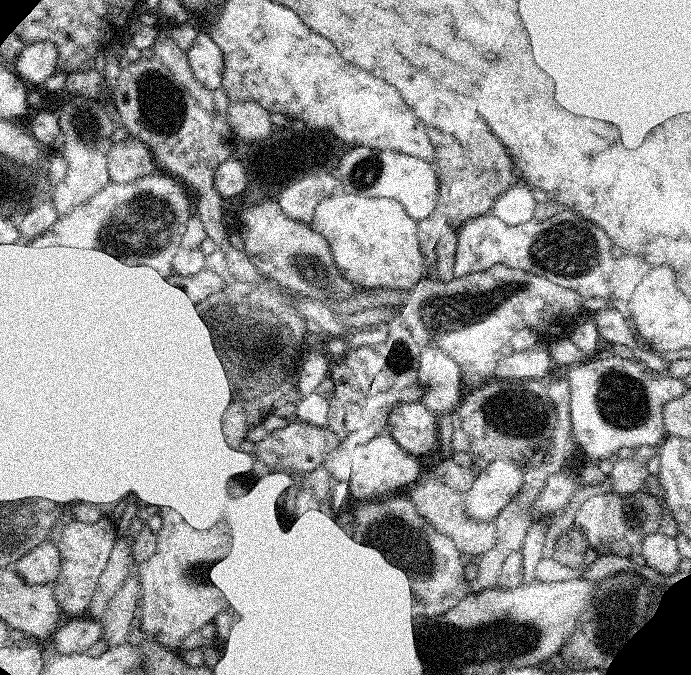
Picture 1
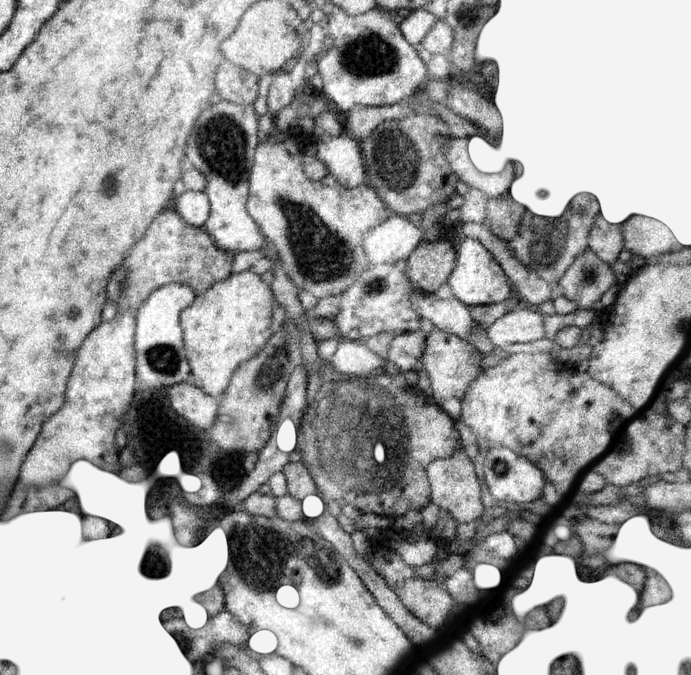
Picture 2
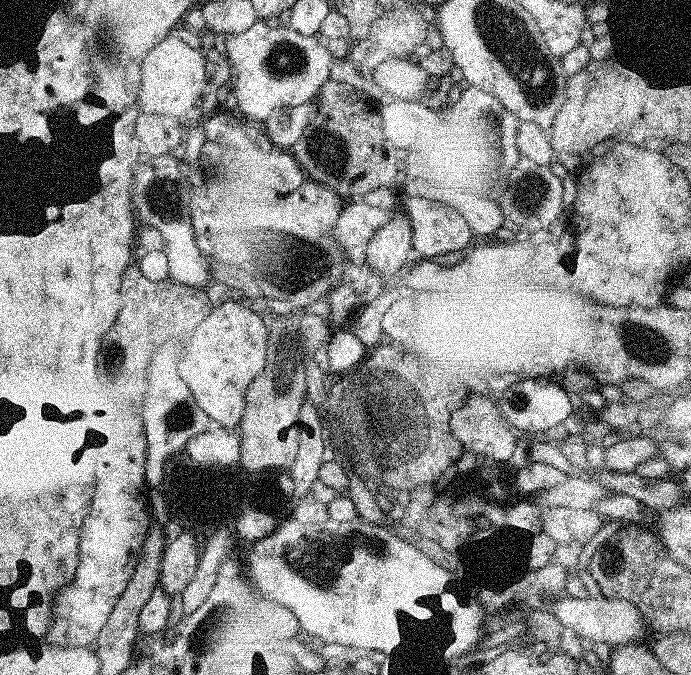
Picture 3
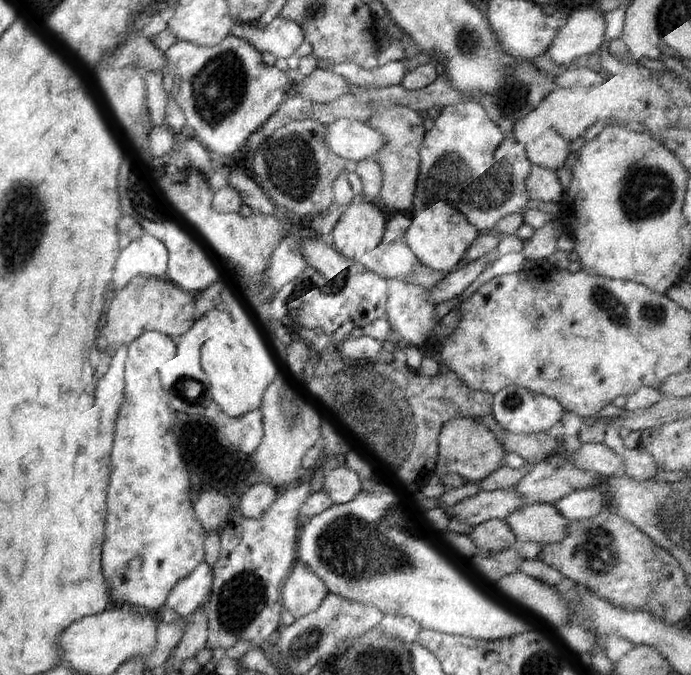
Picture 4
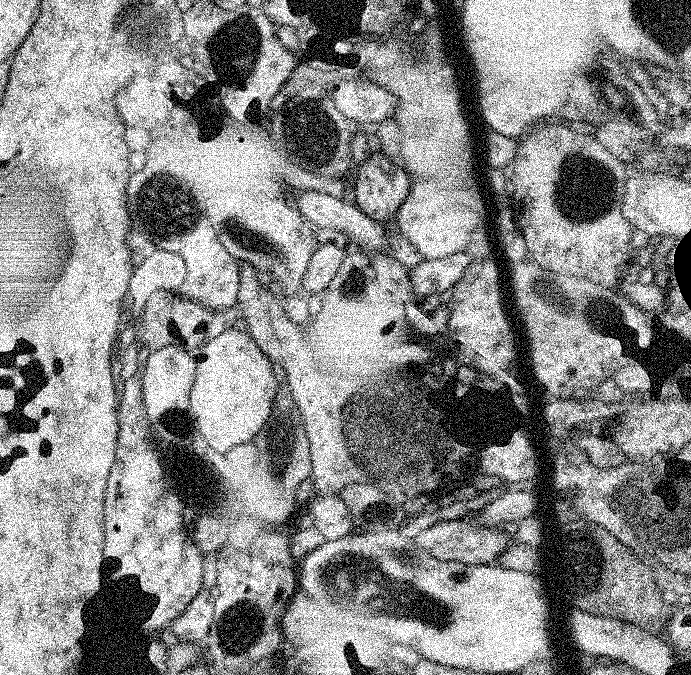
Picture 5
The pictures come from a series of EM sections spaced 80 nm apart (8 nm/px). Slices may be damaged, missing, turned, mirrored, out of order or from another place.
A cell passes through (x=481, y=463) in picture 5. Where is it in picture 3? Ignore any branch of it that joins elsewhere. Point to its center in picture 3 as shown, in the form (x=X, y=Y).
(x=478, y=425)

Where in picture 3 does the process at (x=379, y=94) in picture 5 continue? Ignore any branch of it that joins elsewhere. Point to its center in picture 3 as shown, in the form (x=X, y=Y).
(x=412, y=128)

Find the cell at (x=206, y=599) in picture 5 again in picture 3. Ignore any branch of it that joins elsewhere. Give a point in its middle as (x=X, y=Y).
(x=154, y=617)

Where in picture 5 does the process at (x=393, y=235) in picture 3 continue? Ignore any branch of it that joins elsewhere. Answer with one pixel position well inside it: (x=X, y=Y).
(x=380, y=189)

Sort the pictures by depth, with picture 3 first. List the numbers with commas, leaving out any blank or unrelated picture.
3, 2, 1, 4, 5

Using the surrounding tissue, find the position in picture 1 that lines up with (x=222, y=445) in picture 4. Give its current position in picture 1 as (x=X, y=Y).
(x=304, y=169)

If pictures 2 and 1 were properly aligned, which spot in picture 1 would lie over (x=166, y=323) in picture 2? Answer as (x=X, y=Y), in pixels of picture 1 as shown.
(x=395, y=188)

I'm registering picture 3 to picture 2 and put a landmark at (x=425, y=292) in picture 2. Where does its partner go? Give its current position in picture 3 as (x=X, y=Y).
(x=390, y=262)

